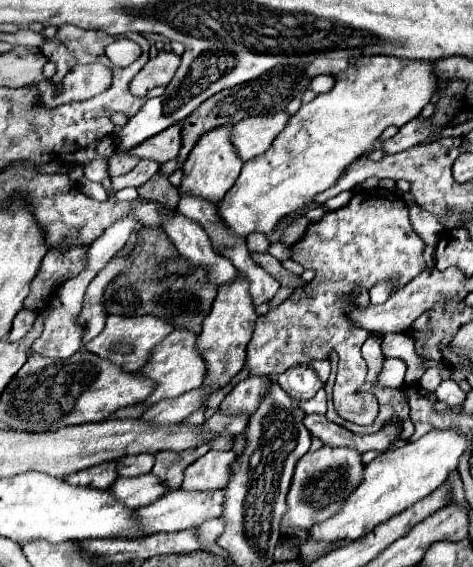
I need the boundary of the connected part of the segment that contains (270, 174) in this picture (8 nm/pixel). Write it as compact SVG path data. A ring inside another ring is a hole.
M361 56L357 64L351 64L345 72L335 74L335 78L335 88L327 94L315 96L309 104L303 104L299 112L289 118L283 132L273 140L271 148L263 156L243 164L235 186L219 202L219 214L235 234L245 238L249 232L273 232L281 218L299 212L303 206L313 202L313 196L331 188L353 160L371 150L373 142L385 128L403 126L407 120L417 118L437 88L431 62L401 60L393 56Z

